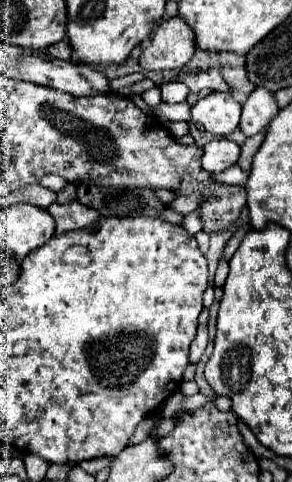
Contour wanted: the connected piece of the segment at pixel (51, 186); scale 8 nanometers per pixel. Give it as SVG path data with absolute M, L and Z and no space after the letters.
M50 174L50 176L44 176L44 178L40 180L40 184L46 186L48 190L52 190L52 192L58 192L58 190L64 188L68 182L66 182L62 176L54 176L54 174Z

